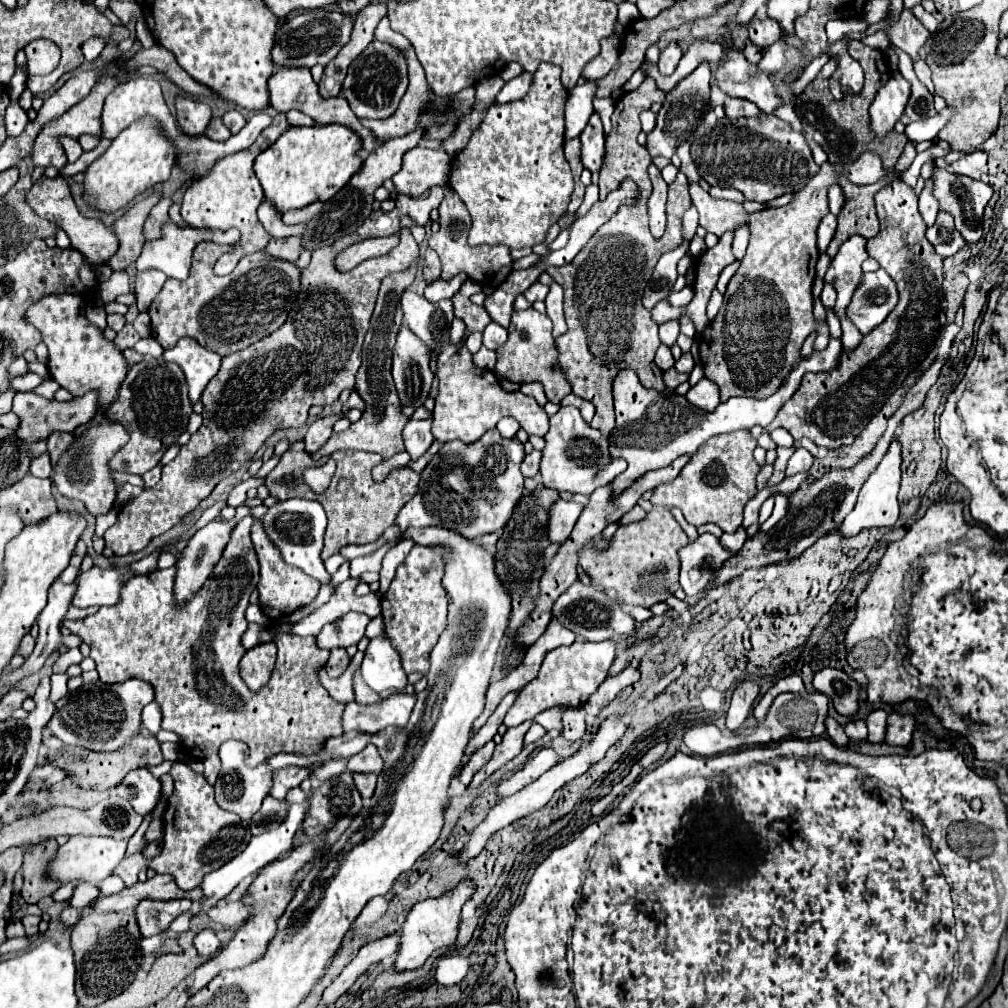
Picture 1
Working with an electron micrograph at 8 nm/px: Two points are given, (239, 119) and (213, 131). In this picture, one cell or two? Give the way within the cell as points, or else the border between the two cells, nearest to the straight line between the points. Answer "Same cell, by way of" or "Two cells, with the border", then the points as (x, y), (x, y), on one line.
Two cells, with the border (222, 117), (225, 126), (229, 128), (232, 135)

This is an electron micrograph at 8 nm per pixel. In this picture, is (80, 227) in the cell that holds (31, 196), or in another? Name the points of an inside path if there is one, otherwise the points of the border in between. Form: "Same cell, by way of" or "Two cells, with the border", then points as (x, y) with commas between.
Same cell, by way of (55, 211)

